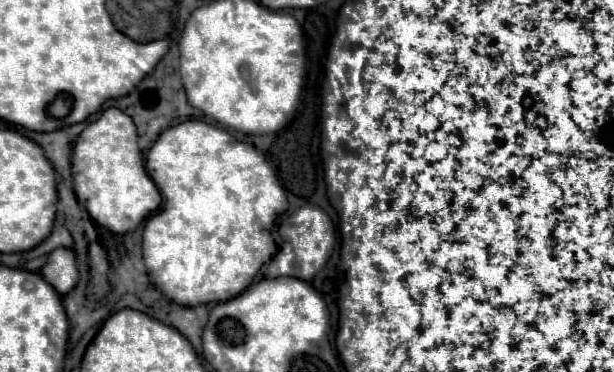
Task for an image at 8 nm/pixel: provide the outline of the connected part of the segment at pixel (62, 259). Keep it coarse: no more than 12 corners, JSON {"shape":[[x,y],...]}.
{"shape":[[50,252],[40,274],[60,294],[78,282],[74,252]]}

